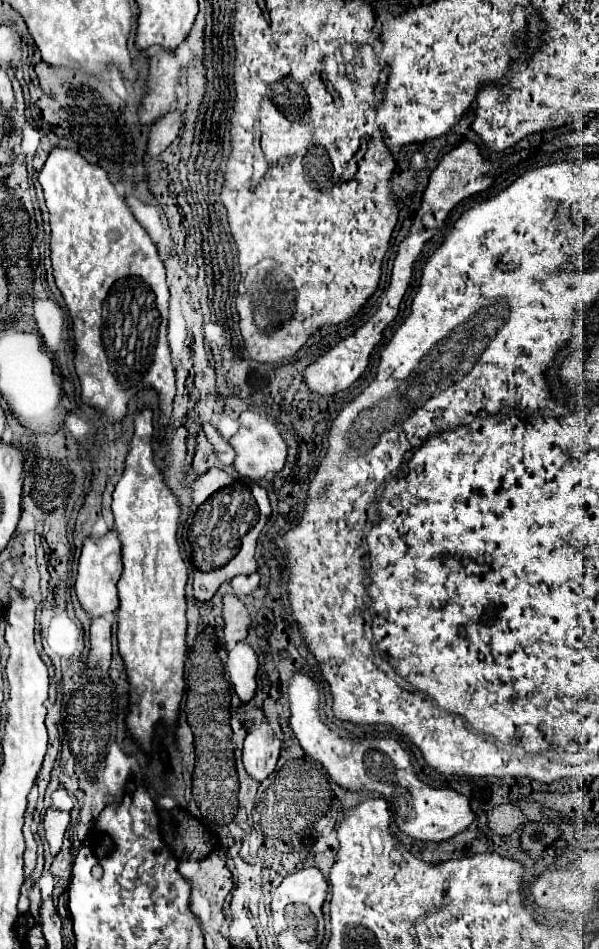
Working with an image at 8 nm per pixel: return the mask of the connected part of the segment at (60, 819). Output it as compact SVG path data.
M49 808L45 818L43 818L45 838L47 838L47 844L49 844L49 850L51 850L53 856L61 850L61 842L63 842L63 836L65 836L69 822L71 822L71 814L59 812L55 808Z

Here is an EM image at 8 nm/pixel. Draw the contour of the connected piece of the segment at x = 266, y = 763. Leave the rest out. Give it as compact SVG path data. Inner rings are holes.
M267 722L251 730L243 744L243 766L247 774L259 782L265 780L275 770L279 750L281 750L281 740L275 738Z

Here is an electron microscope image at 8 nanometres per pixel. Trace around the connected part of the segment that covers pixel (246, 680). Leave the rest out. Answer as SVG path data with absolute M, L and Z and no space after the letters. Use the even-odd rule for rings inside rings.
M237 642L227 656L227 672L231 686L239 700L245 704L255 696L255 674L257 674L257 654L245 642Z

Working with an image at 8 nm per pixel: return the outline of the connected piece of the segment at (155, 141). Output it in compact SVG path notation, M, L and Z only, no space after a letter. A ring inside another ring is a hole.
M171 112L159 118L151 128L149 128L149 140L147 140L147 154L157 156L161 154L177 136L183 126L183 114L181 112Z

